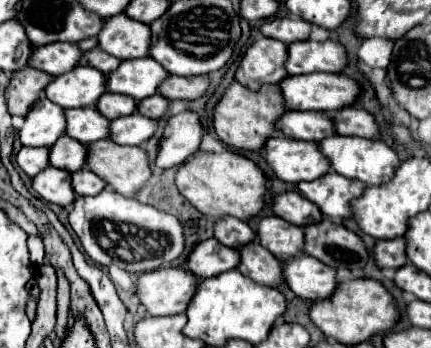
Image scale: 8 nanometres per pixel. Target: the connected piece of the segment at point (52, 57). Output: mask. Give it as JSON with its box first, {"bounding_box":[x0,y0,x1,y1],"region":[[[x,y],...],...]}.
{"bounding_box":[27,42,81,76],"region":[[[69,42],[43,44],[41,48],[31,48],[27,66],[43,70],[51,76],[59,76],[75,68],[79,58],[81,58],[81,50],[77,48],[77,44],[69,44]]]}

